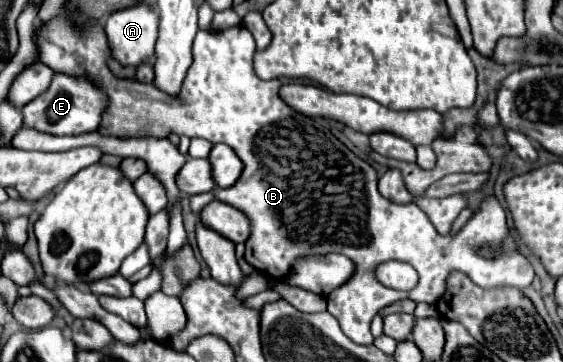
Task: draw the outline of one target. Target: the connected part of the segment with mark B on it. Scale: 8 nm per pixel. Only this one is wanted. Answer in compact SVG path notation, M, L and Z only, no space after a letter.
M59 16L42 26L36 28L36 42L40 62L50 66L54 72L68 74L74 78L88 78L94 82L96 88L100 88L106 98L108 106L102 114L100 134L102 136L116 136L116 138L168 138L170 134L188 136L188 138L206 138L206 140L218 140L228 144L236 154L240 154L240 160L244 162L244 174L240 176L240 182L232 188L220 188L216 190L216 198L222 202L228 202L230 206L236 206L244 214L250 216L252 222L252 234L246 242L246 260L272 278L276 282L276 292L284 296L294 308L302 312L320 312L324 310L324 298L316 296L312 292L304 292L300 288L292 288L284 282L284 276L292 268L292 262L298 256L306 254L328 254L338 252L348 256L356 266L356 275L348 278L342 286L332 290L326 296L328 312L338 320L342 332L356 344L373 344L374 337L370 331L371 322L379 311L384 308L384 302L400 300L400 290L384 288L376 280L376 266L386 260L402 260L416 268L418 272L418 284L410 292L406 292L406 298L414 302L428 302L434 304L440 294L444 292L446 278L452 270L460 270L466 276L472 278L474 284L482 288L492 286L516 286L526 288L534 280L534 268L530 260L524 254L518 252L502 252L488 260L480 256L480 248L486 244L499 251L500 243L508 234L507 216L496 198L486 198L480 206L480 210L474 212L474 216L468 220L468 224L452 238L452 236L438 236L436 228L428 220L428 216L420 210L416 204L396 204L378 192L378 178L376 170L362 158L358 158L350 148L346 148L328 128L328 124L322 118L310 118L294 108L290 108L280 98L280 80L260 80L252 70L252 56L256 52L256 42L252 34L242 26L232 26L226 30L198 30L194 44L192 44L192 56L194 62L188 68L188 74L182 82L180 94L170 96L162 92L156 86L138 82L138 80L126 80L116 78L106 64L111 57L110 48L104 28L99 22L87 22L79 27L68 18Z

